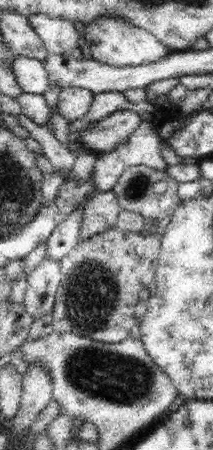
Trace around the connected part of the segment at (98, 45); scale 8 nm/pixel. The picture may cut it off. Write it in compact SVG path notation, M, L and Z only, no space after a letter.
M99 17L95 21L89 21L84 32L91 57L99 63L107 63L113 67L153 63L170 52L152 33L120 17Z

